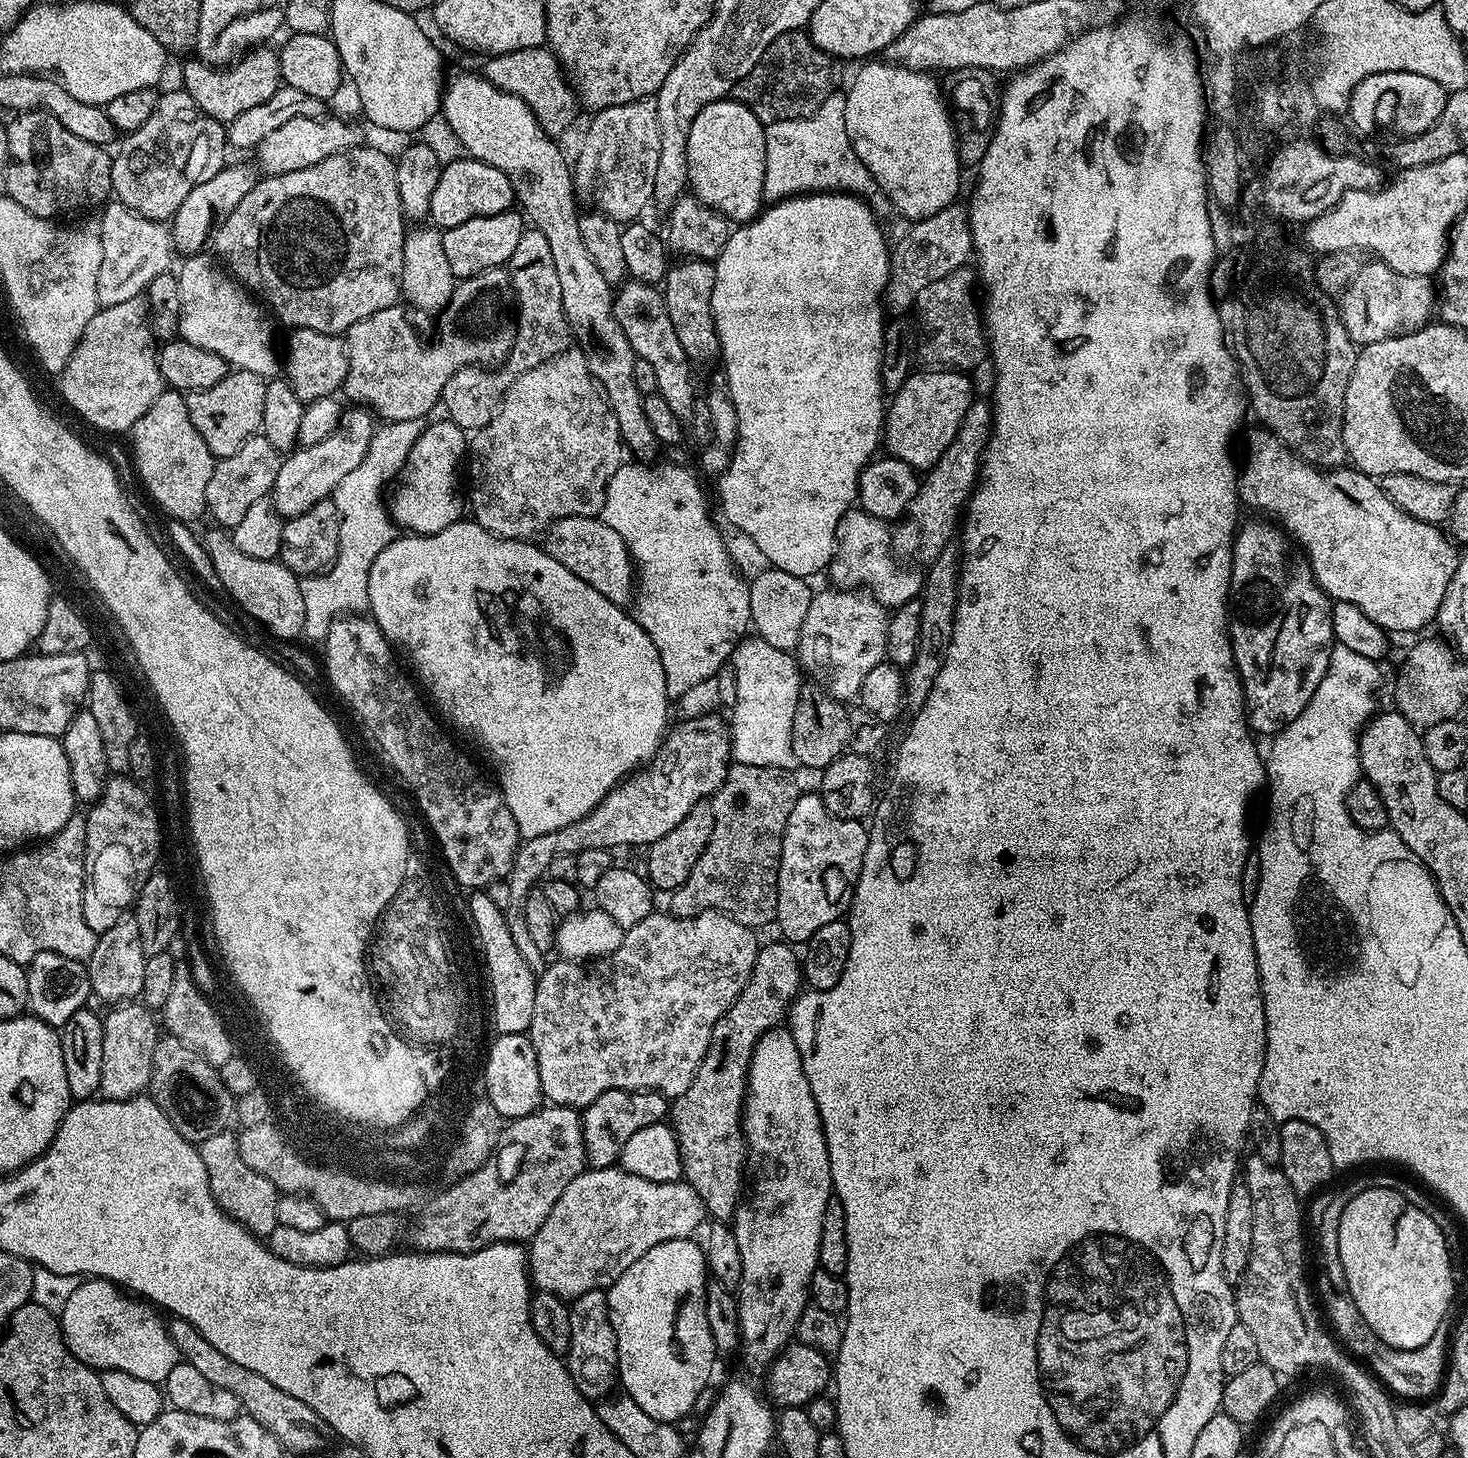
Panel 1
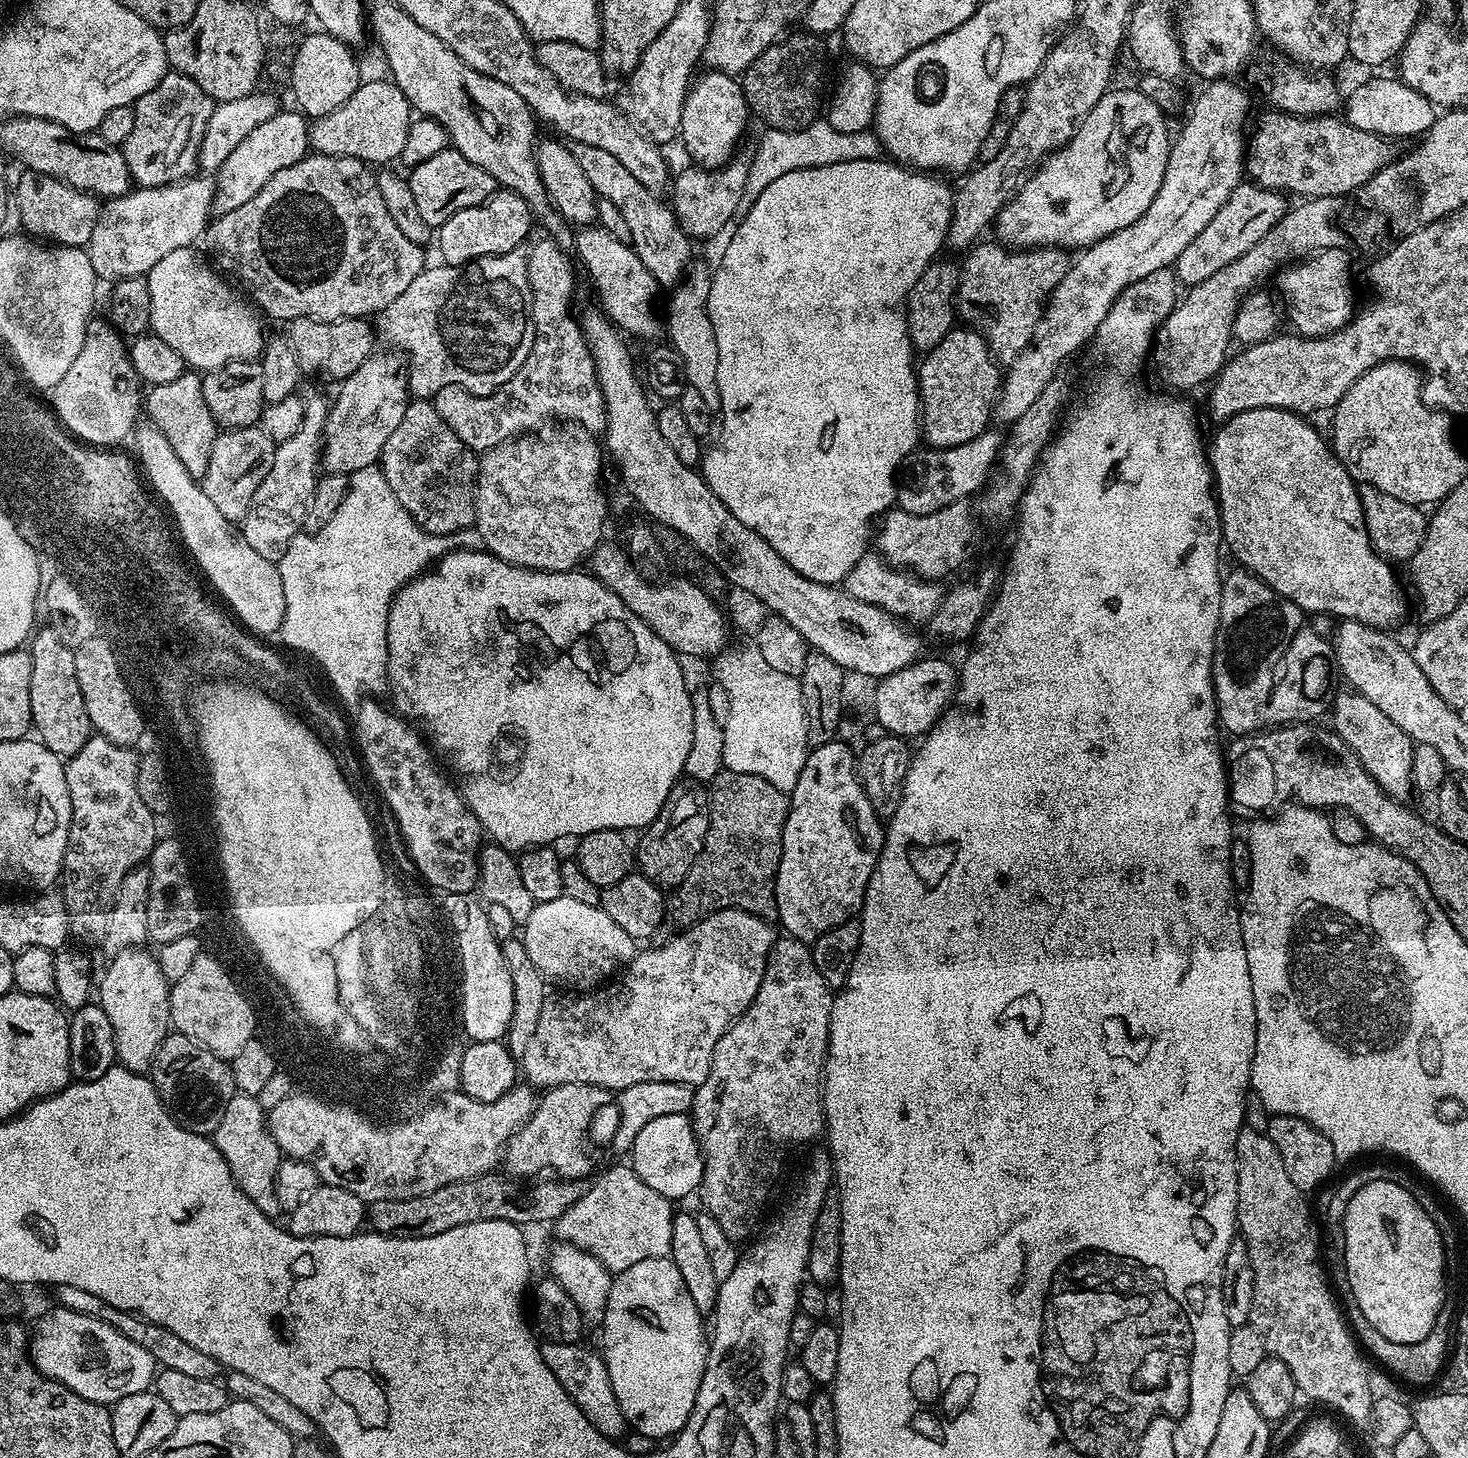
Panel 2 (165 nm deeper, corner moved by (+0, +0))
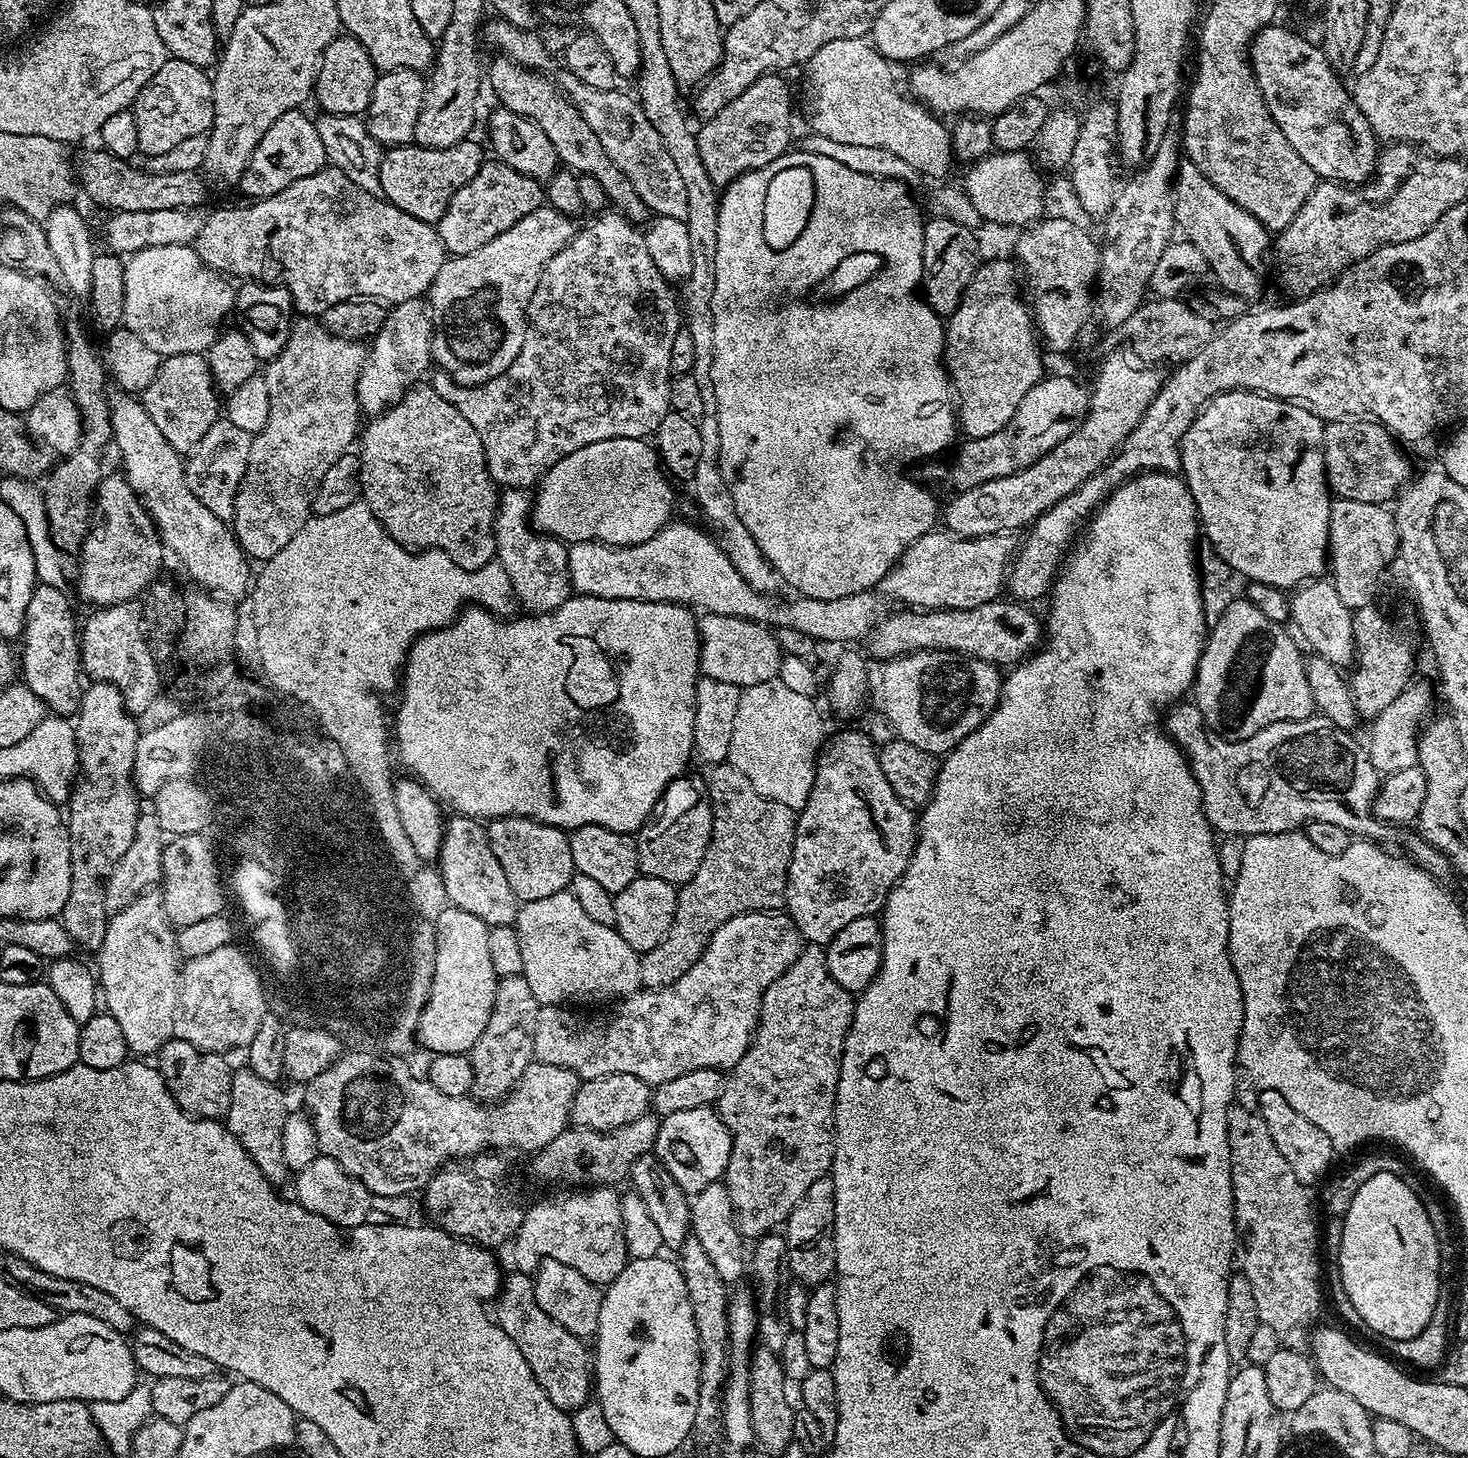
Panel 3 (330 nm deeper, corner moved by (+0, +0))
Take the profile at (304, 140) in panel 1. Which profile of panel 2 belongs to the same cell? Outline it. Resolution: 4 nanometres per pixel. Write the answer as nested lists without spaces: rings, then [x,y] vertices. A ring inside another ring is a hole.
[[[365,79],[360,88],[354,90],[354,94],[350,94],[350,98],[342,102],[342,106],[338,106],[338,110],[330,110],[330,114],[315,117],[308,129],[308,143],[311,151],[322,156],[345,156],[363,160],[369,166],[375,166],[375,164],[388,166],[391,165],[388,164],[391,160],[399,161],[402,146],[406,143],[408,125],[414,119],[414,112],[407,98],[402,94],[402,90],[398,90],[398,86],[387,79],[384,80]]]

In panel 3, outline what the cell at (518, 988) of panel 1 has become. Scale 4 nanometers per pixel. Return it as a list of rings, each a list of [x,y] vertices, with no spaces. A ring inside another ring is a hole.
[[[449,906],[437,922],[434,976],[428,1001],[421,1012],[418,1040],[432,1054],[468,1054],[482,1038],[494,1006],[498,977],[490,963],[486,938],[489,925],[466,910]]]

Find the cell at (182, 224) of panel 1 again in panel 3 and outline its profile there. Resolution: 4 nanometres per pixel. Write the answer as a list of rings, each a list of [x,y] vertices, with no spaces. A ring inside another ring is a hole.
[[[304,110],[287,112],[262,134],[262,142],[258,142],[246,170],[240,175],[239,191],[244,191],[252,200],[265,200],[267,196],[278,194],[278,190],[286,190],[290,182],[298,182],[298,178],[306,178],[325,167],[327,158],[313,117],[308,117]]]

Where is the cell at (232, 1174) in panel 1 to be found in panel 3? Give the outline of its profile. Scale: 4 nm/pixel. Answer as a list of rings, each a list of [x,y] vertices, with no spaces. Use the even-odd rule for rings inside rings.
[[[240,1066],[232,1074],[232,1093],[230,1094],[230,1110],[226,1117],[226,1126],[238,1142],[242,1142],[242,1150],[250,1154],[254,1166],[262,1170],[264,1177],[273,1186],[289,1183],[290,1170],[286,1166],[286,1158],[282,1158],[282,1126],[286,1122],[290,1108],[284,1105],[284,1092],[279,1083],[271,1084],[266,1078],[258,1078],[247,1066]]]

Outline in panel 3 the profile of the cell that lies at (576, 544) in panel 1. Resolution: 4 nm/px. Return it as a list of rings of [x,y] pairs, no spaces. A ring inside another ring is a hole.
[[[713,612],[699,617],[698,659],[705,677],[743,690],[758,686],[758,682],[777,679],[781,657],[780,643],[771,627]]]

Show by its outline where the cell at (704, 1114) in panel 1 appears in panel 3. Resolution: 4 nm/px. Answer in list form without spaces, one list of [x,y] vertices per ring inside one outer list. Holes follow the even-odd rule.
[[[805,943],[798,958],[794,958],[792,965],[768,987],[762,998],[760,1019],[752,1033],[752,1042],[746,1054],[742,1054],[738,1063],[725,1075],[722,1092],[714,1105],[720,1120],[732,1135],[730,1162],[722,1182],[730,1194],[734,1222],[745,1238],[759,1238],[779,1229],[794,1206],[802,1202],[806,1186],[829,1175],[836,1149],[836,1087],[842,1050],[854,1013],[856,1001],[853,993],[830,978],[824,948],[818,944]]]

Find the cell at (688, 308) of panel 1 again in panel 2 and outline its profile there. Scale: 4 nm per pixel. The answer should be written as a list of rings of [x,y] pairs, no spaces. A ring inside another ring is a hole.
[[[572,144],[571,150],[578,166],[582,166],[586,173],[590,186],[594,186],[597,197],[614,202],[614,206],[618,206],[622,213],[622,218],[626,218],[626,226],[630,226],[630,243],[638,258],[642,258],[642,266],[646,266],[646,270],[654,274],[661,289],[675,288],[684,279],[693,259],[693,241],[680,227],[675,212],[665,201],[664,204],[660,201],[661,197],[657,193],[646,190],[646,186],[642,186],[642,182],[638,182],[638,178],[634,178],[634,174],[630,174],[630,170],[626,170],[626,166],[622,166],[622,162],[614,158],[614,154],[610,154],[610,150],[585,144]]]

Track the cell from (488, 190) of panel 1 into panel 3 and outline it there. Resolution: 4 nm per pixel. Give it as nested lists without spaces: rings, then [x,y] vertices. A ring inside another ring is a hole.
[[[469,138],[450,146],[446,150],[434,150],[419,146],[392,146],[384,152],[380,163],[383,199],[398,206],[406,214],[418,218],[422,222],[435,225],[442,218],[450,198],[478,174],[478,170],[486,163],[486,155]]]

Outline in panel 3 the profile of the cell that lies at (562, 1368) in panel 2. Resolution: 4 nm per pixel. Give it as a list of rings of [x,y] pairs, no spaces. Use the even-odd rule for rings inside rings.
[[[512,1272],[503,1279],[494,1307],[494,1319],[510,1342],[518,1346],[518,1354],[526,1360],[530,1374],[538,1380],[538,1386],[546,1392],[546,1398],[562,1411],[572,1414],[577,1408],[589,1403],[594,1392],[594,1364],[590,1352],[584,1349],[585,1341],[562,1330],[534,1296],[532,1279],[527,1273]]]

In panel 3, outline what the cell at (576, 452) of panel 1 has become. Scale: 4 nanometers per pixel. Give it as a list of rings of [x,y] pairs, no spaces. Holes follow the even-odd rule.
[[[504,488],[496,506],[495,559],[510,578],[513,597],[528,614],[553,612],[570,595],[568,548],[555,536],[537,534],[530,523],[530,496],[522,488]]]

